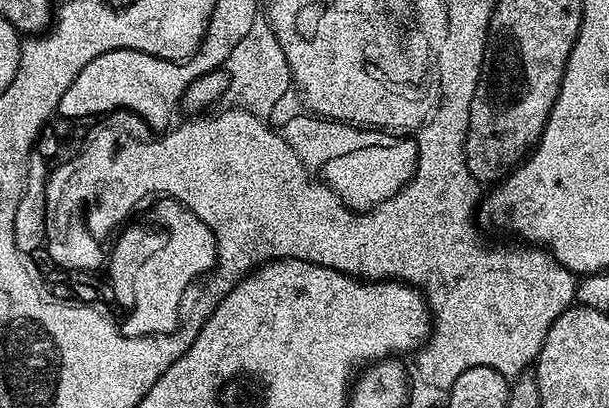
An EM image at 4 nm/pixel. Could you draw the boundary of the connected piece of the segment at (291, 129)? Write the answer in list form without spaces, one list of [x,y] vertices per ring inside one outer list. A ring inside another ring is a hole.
[[[282,65],[288,72],[288,85],[284,85],[282,93],[278,93],[278,97],[274,99],[274,103],[270,105],[268,113],[266,113],[265,131],[270,132],[279,143],[283,143],[287,151],[294,155],[294,159],[298,160],[298,166],[302,167],[302,171],[306,173],[306,177],[312,181],[312,177],[316,177],[318,165],[324,159],[336,159],[336,157],[344,157],[344,155],[352,155],[358,151],[366,151],[366,149],[394,149],[398,145],[404,143],[412,143],[416,145],[414,137],[406,137],[404,133],[384,133],[384,131],[374,131],[368,129],[368,123],[358,122],[357,120],[344,119],[342,117],[334,117],[334,115],[326,115],[326,113],[318,113],[318,111],[310,111],[310,109],[300,109],[296,115],[292,115],[290,119],[286,119],[284,123],[276,123],[272,119],[274,115],[274,107],[280,105],[284,101],[284,97],[290,93],[288,89],[294,87],[294,69],[288,69],[286,65]],[[316,119],[334,119],[334,123],[324,123],[324,121],[316,121]]]

